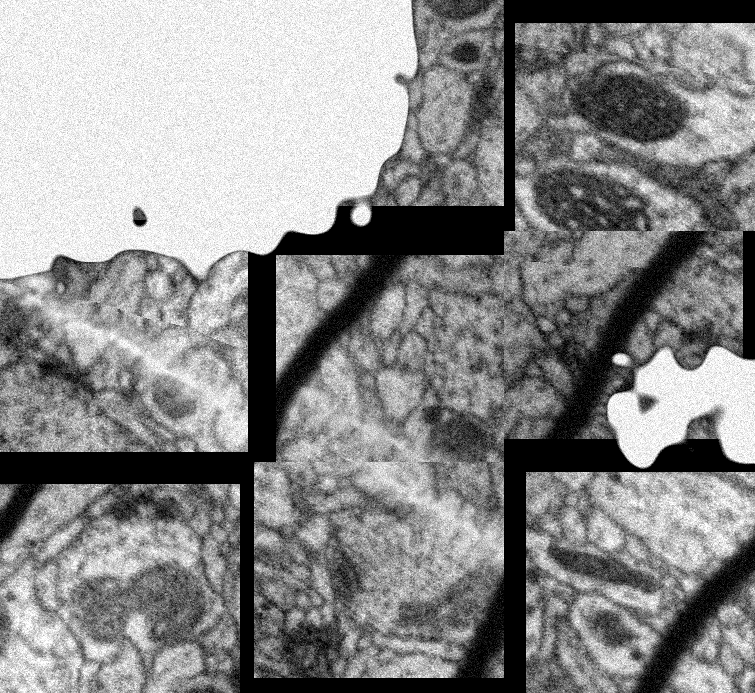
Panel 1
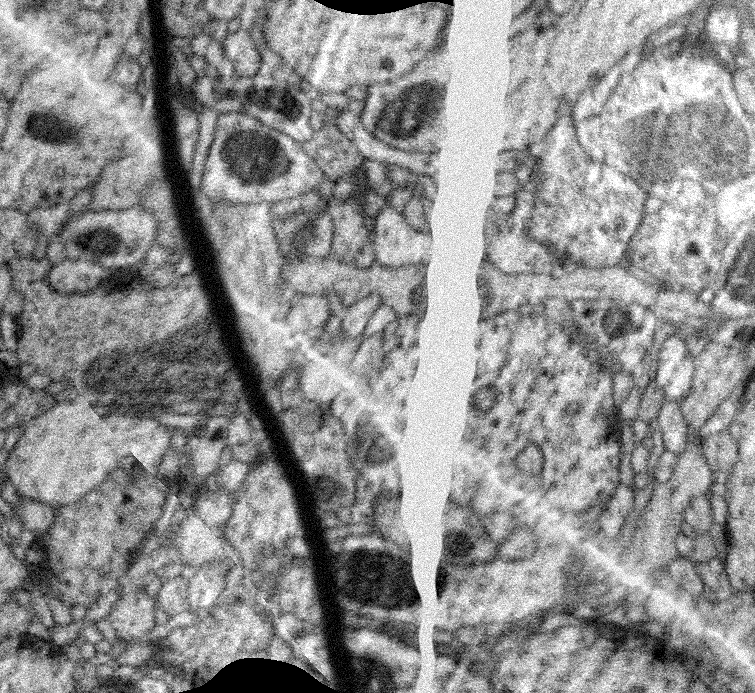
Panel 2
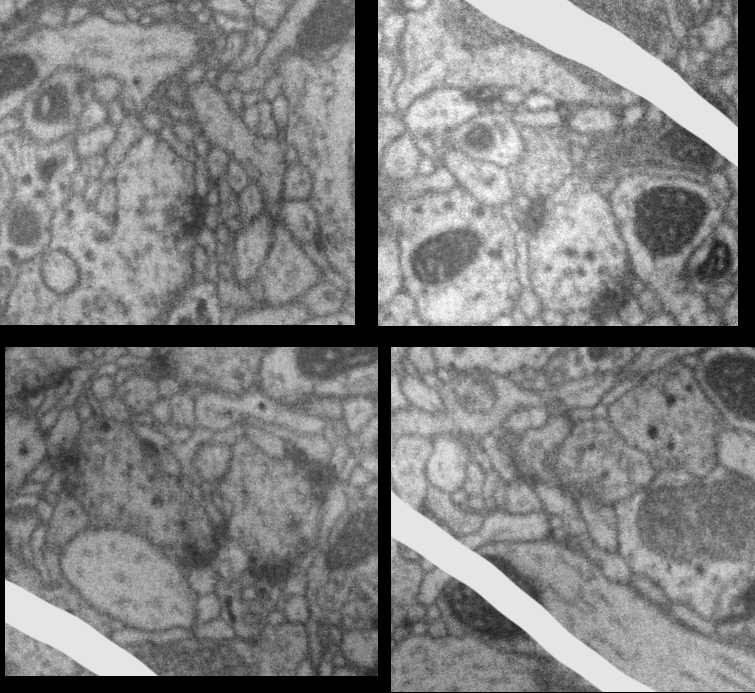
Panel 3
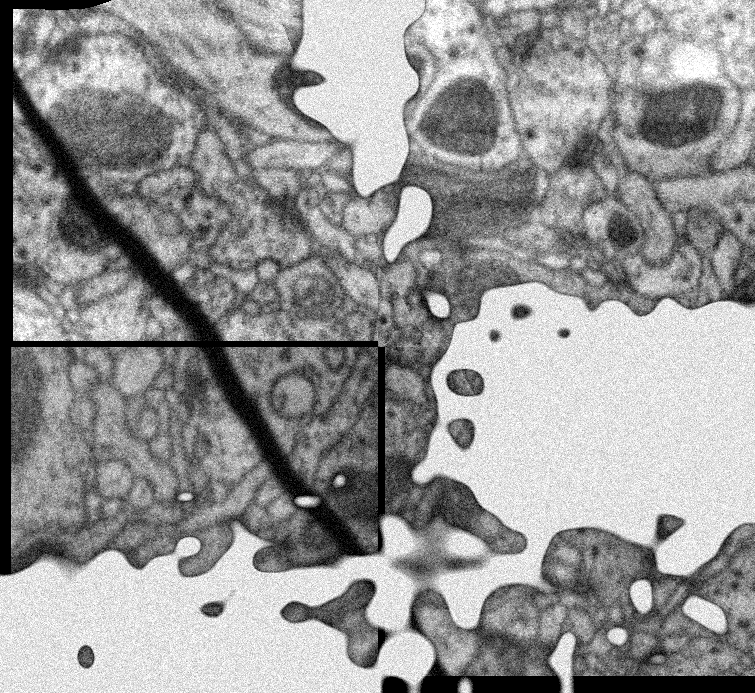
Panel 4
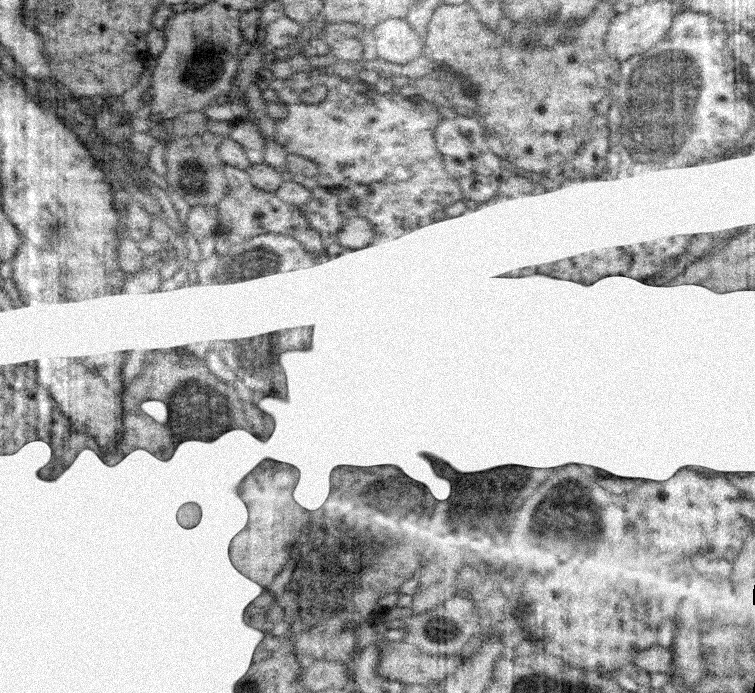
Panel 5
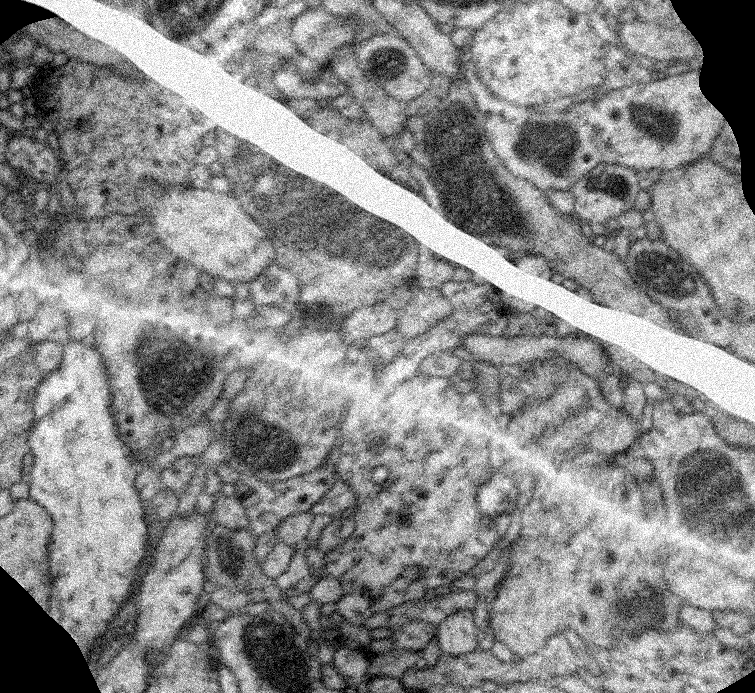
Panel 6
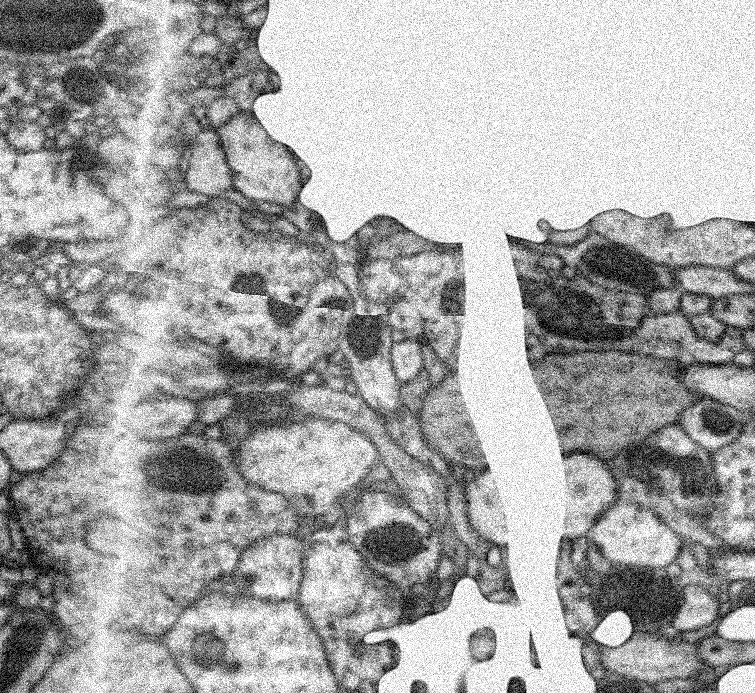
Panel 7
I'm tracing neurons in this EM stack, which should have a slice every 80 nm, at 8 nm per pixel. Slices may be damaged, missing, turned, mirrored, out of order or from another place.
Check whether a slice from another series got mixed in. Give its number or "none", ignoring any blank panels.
7

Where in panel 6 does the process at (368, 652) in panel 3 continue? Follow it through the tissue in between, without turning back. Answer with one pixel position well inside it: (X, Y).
(330, 347)

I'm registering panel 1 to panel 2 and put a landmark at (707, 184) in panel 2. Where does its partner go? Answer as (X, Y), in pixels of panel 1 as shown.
(154, 641)

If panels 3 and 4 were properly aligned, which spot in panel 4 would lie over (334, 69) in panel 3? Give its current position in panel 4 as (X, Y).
(35, 520)

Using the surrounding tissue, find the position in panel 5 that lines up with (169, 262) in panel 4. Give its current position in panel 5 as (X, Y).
(517, 146)

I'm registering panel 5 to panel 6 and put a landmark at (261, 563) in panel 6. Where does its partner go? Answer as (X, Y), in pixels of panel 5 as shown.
(220, 152)

